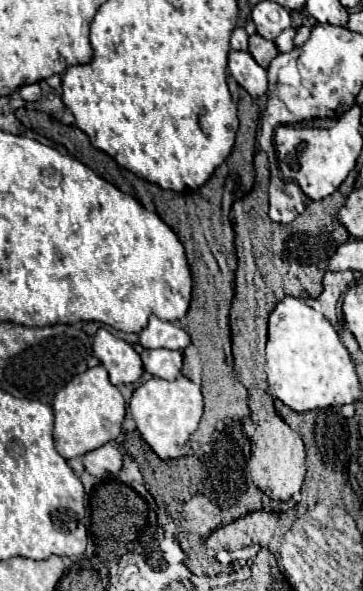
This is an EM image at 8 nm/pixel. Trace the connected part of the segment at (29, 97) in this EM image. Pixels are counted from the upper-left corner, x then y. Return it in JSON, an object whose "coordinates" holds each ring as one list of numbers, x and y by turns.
{"coordinates":[[35,83,35,85,23,85,17,93,19,93,19,97,25,99,25,101,37,101,37,99,41,97,41,89,39,89,37,83]]}

